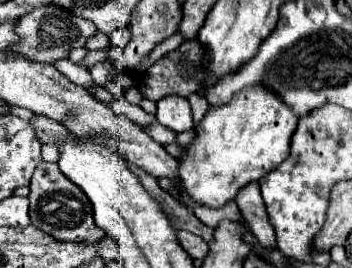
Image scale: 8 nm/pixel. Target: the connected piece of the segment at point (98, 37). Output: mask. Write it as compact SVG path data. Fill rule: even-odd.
M94 34L94 38L90 40L90 42L86 42L86 50L102 50L102 48L106 48L106 46L110 46L110 38L108 36L104 36L104 34Z

